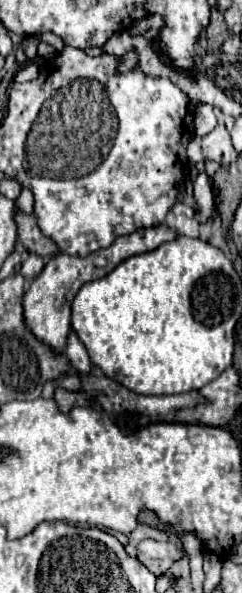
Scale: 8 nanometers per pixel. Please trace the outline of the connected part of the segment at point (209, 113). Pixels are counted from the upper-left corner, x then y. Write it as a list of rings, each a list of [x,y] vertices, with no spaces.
[[[204,104],[196,110],[194,114],[194,128],[196,128],[196,134],[198,136],[204,136],[208,134],[212,128],[216,126],[216,116],[214,116],[214,110],[210,104]]]

